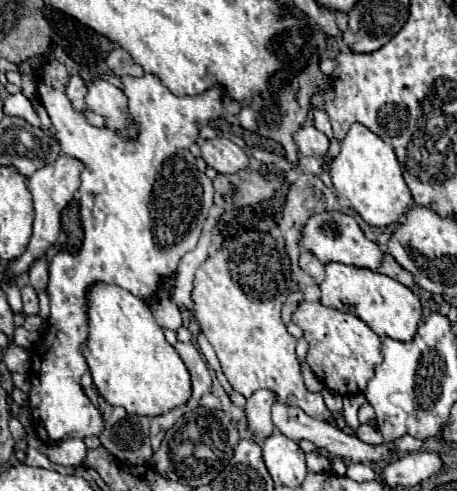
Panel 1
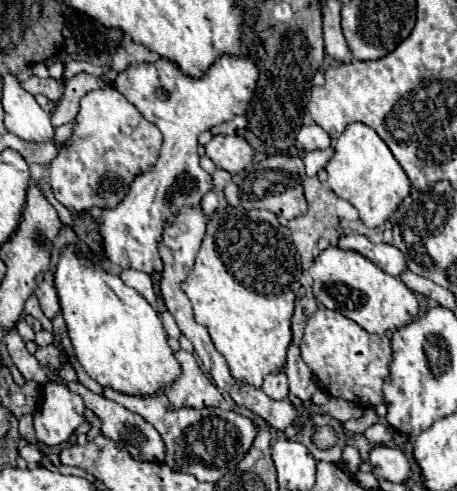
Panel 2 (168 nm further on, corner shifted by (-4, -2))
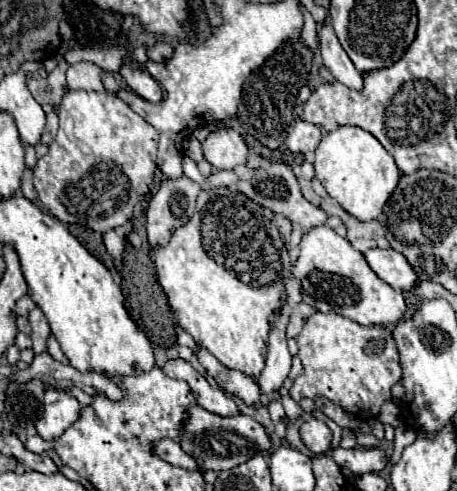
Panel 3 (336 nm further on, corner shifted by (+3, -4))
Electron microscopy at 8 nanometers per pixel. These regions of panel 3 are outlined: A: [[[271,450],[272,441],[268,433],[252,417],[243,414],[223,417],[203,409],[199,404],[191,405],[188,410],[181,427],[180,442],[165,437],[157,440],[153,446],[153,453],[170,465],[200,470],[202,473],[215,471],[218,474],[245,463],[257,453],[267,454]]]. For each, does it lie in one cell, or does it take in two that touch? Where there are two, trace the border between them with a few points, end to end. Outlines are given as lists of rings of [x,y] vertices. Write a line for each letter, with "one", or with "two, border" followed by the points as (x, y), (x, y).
A: two, border (180, 442), (179, 445), (194, 460), (199, 469)

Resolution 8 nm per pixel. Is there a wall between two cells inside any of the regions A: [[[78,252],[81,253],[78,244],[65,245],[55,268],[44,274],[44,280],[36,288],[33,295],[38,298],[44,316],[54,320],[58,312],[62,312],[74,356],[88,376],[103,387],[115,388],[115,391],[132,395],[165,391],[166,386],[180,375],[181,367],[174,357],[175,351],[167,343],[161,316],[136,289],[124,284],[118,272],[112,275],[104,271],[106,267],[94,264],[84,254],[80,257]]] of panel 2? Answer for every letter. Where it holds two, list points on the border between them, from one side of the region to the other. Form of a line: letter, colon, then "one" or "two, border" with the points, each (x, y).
A: two, border (52, 270), (53, 286), (61, 311)

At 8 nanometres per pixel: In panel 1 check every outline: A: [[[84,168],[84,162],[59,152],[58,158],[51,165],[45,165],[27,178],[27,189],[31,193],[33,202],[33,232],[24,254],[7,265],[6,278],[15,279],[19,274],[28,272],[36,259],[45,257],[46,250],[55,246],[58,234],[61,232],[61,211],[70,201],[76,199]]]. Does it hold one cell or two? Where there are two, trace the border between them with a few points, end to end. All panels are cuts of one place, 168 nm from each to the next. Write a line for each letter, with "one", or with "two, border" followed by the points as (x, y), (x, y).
A: one

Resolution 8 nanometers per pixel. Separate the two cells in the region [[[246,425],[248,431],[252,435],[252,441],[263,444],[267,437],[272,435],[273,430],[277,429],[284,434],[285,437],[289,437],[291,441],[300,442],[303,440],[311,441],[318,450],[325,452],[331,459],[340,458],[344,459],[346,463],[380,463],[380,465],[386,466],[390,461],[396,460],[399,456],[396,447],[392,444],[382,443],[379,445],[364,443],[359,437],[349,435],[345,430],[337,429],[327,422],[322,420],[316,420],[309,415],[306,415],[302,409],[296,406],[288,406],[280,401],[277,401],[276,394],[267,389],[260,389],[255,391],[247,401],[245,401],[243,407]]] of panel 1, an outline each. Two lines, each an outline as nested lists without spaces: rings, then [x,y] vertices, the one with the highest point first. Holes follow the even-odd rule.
[[[260,389],[245,401],[243,411],[252,441],[263,444],[265,439],[272,435],[274,426],[271,421],[271,410],[276,400],[275,393],[267,389]]]
[[[280,401],[274,402],[271,410],[271,421],[273,421],[274,429],[279,430],[285,437],[289,437],[291,441],[300,442],[303,440],[311,441],[318,450],[325,452],[331,459],[344,459],[346,463],[380,463],[386,466],[390,461],[396,460],[399,456],[396,447],[392,444],[382,443],[379,445],[364,443],[359,437],[349,435],[345,430],[337,429],[327,422],[316,420],[306,415],[302,409],[296,406],[288,406]]]

